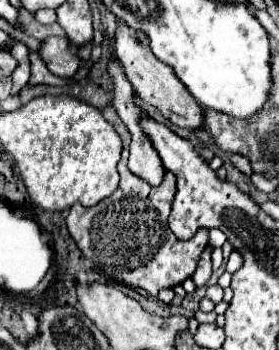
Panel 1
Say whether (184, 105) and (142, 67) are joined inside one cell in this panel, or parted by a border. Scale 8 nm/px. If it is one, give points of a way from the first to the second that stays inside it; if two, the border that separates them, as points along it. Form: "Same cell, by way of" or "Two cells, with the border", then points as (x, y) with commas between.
Same cell, by way of (161, 91)

